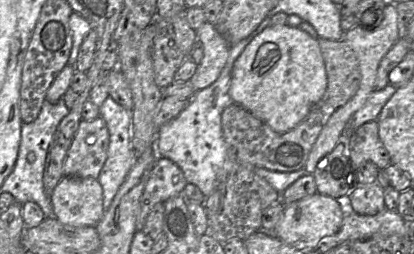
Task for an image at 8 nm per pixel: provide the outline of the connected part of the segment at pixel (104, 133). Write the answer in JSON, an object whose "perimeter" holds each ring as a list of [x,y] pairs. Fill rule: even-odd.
{"perimeter":[[[101,116],[93,120],[82,119],[64,161],[63,176],[79,178],[91,177],[98,179],[107,159],[109,138],[110,134],[107,123]]]}

